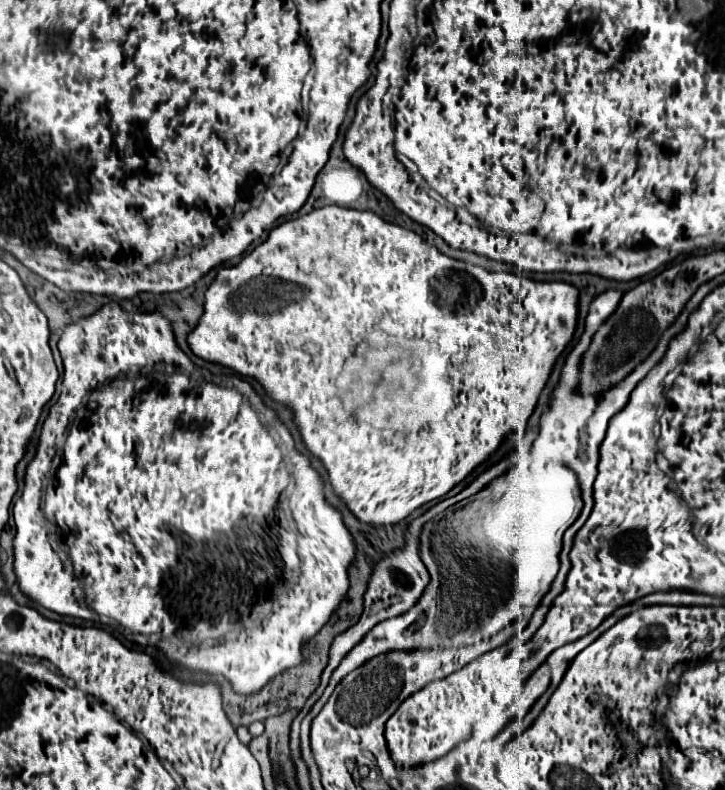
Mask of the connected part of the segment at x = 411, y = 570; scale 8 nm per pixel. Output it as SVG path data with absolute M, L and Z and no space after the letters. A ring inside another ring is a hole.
M434 507L424 513L422 517L414 519L408 527L408 535L406 535L406 547L402 551L394 551L390 553L388 557L384 557L378 567L374 569L372 577L370 577L370 583L368 583L368 591L366 591L366 597L364 597L364 613L360 617L360 621L344 631L342 635L338 635L330 647L330 661L328 661L328 667L322 672L321 683L329 683L332 671L340 665L340 659L346 657L346 653L350 649L354 649L354 645L358 645L358 641L362 641L362 637L380 621L386 621L386 619L392 619L392 617L398 617L402 613L406 613L408 609L414 607L414 603L418 601L418 597L424 593L430 577L428 577L428 571L420 559L420 531L424 527L426 521L434 519Z

